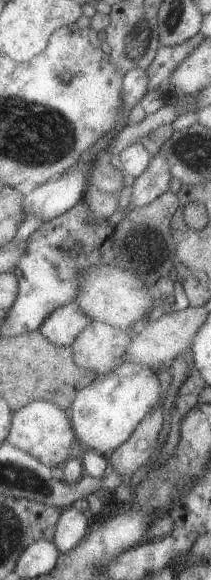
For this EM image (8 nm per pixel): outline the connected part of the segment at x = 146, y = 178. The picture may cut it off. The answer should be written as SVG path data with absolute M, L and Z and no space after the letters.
M157 153L153 156L148 170L138 177L133 184L129 197L129 207L131 209L142 208L151 204L152 200L160 194L169 191L170 177L168 162Z

